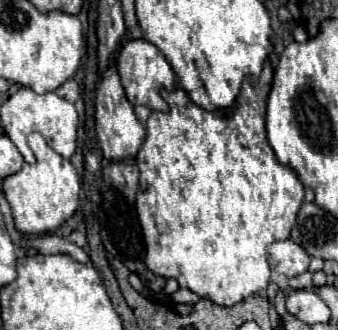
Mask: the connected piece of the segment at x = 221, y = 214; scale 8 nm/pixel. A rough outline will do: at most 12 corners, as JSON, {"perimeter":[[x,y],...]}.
{"perimeter":[[164,92],[136,154],[148,270],[216,306],[266,290],[304,186],[264,118]]}

